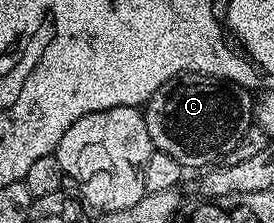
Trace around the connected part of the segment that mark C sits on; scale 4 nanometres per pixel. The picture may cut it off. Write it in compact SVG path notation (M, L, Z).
M182 75L168 81L143 106L147 135L151 135L154 150L171 155L186 170L204 170L213 167L233 150L235 143L243 139L243 135L254 124L253 107L255 97L244 85L234 85L232 81L218 81L215 77L200 75Z

